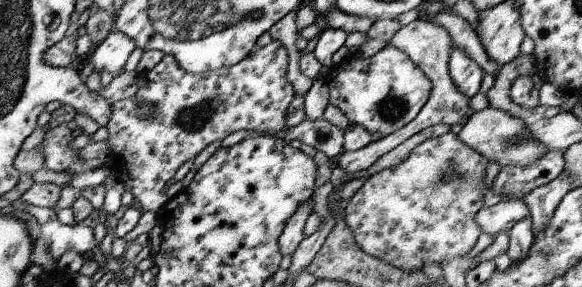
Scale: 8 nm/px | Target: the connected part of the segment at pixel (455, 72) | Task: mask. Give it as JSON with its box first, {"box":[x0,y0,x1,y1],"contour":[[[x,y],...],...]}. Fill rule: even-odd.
{"box":[448,45,484,98],"contour":[[[451,45],[448,62],[449,76],[453,85],[463,95],[473,98],[480,93],[484,71],[477,66],[477,61],[473,61],[465,49],[459,49],[457,45]]]}

